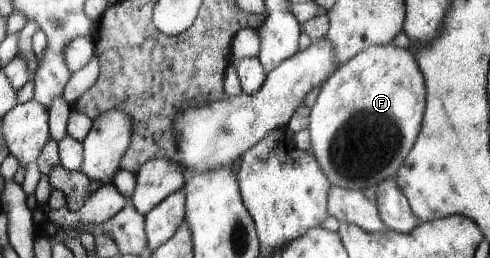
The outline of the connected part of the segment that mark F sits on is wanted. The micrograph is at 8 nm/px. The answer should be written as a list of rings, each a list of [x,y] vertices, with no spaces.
[[[393,43],[370,46],[348,63],[342,63],[320,86],[309,113],[311,153],[319,163],[330,186],[349,190],[376,189],[385,179],[399,175],[399,167],[413,147],[425,109],[425,80],[409,49],[399,49]]]

